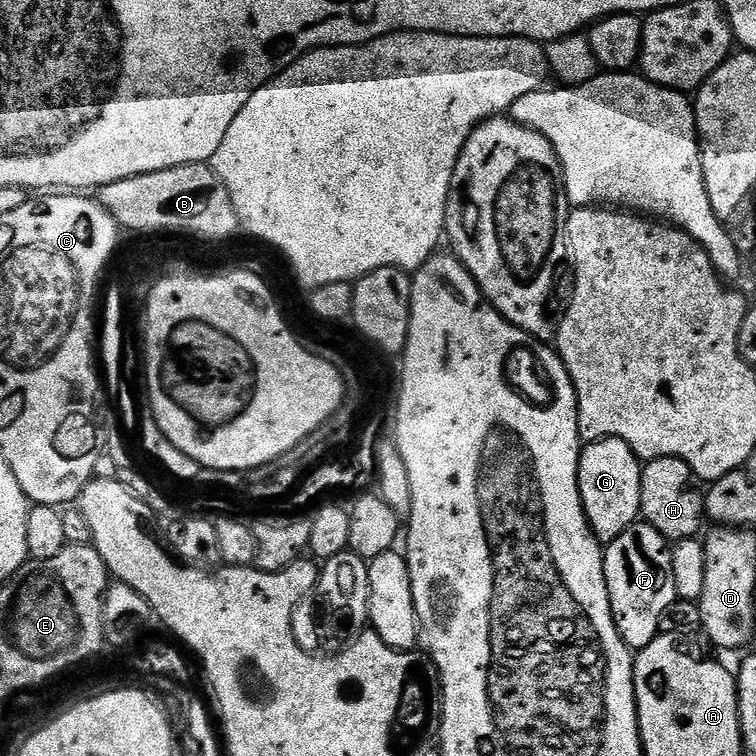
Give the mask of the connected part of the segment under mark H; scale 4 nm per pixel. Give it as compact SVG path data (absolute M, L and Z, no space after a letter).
M667 456L647 461L640 473L640 516L643 523L654 526L654 530L658 530L658 534L662 534L664 539L669 542L693 539L697 535L696 531L699 530L700 523L705 523L706 520L705 493L702 488L700 492L699 486L701 487L698 483L698 477L692 473L692 467L678 458Z

